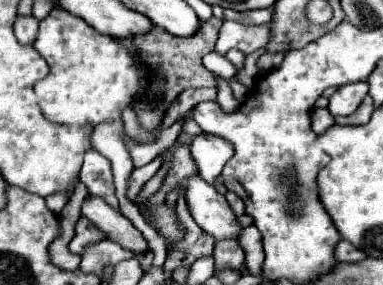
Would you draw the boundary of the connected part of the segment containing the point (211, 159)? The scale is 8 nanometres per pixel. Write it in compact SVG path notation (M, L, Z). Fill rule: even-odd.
M200 134L200 136L192 138L190 148L192 148L192 156L196 158L200 176L225 195L228 191L227 188L223 184L217 183L216 178L220 176L224 164L234 156L232 144L220 136Z

